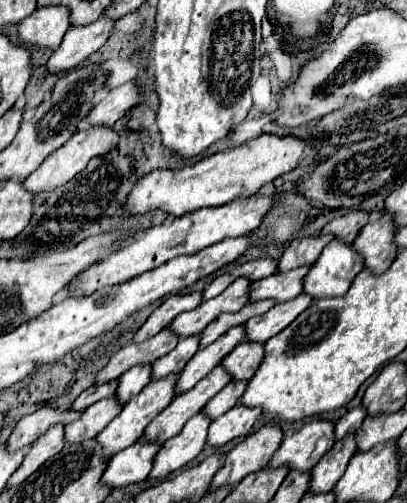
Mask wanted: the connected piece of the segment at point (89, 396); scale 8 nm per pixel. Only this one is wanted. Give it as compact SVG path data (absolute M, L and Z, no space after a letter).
M118 378L112 380L112 382L96 384L96 386L84 390L84 392L76 398L76 402L72 404L72 410L86 410L90 404L94 404L94 402L98 402L98 400L102 400L102 398L110 398L110 396L114 396L114 392L116 392L116 384L118 384Z

